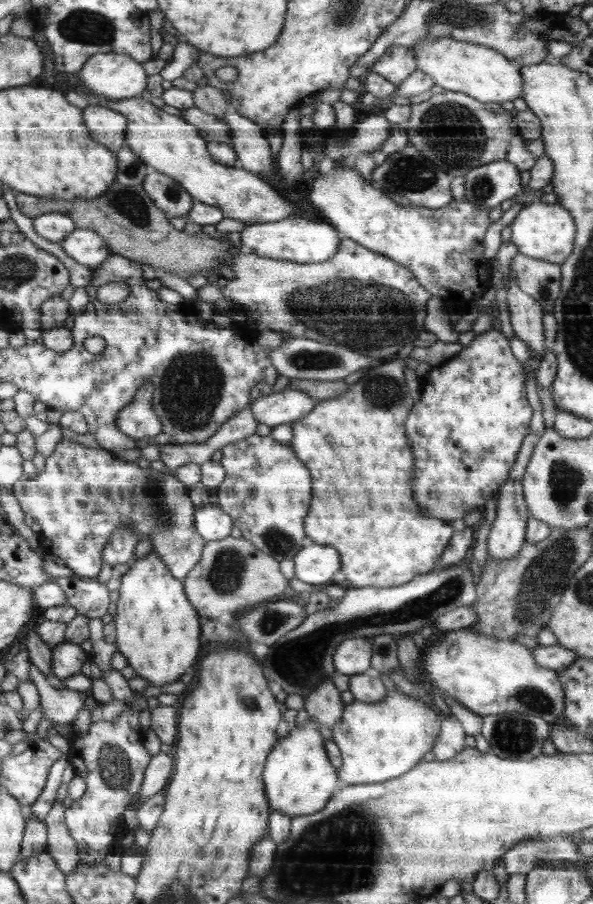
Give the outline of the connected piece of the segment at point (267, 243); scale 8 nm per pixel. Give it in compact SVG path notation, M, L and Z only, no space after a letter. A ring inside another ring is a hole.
M302 217L284 218L276 222L258 223L246 226L240 232L240 253L255 254L274 260L296 262L298 264L324 262L334 256L342 236L335 228L322 220Z

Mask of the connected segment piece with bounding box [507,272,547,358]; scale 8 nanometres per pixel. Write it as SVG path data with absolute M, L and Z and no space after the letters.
M510 272L510 275L510 288L507 294L511 326L515 336L528 346L530 356L542 358L542 354L547 351L542 322L545 313L536 300L517 288L513 272Z

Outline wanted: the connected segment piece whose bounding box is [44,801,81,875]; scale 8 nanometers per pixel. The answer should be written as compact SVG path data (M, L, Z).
M56 801L44 822L47 828L46 851L53 855L57 866L68 875L78 869L81 858L77 841L65 823L65 810L63 802Z

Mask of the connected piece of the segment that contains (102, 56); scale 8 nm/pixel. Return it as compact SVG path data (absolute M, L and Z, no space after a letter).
M98 53L79 71L82 84L100 100L136 98L146 88L143 64L128 54Z

